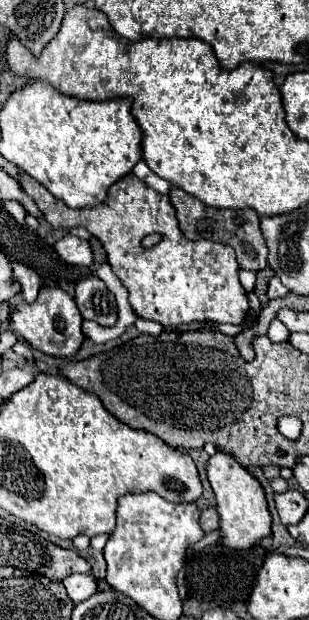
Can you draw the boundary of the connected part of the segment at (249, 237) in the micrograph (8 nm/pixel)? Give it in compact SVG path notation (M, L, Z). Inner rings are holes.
M170 188L168 198L176 210L176 218L180 224L182 234L188 240L214 240L214 242L224 242L236 250L236 258L240 268L246 270L262 270L266 266L266 256L268 248L264 246L264 238L260 238L260 220L252 212L252 208L242 208L242 210L220 210L220 208L210 208L204 202L200 202L196 196L186 194L180 188Z

